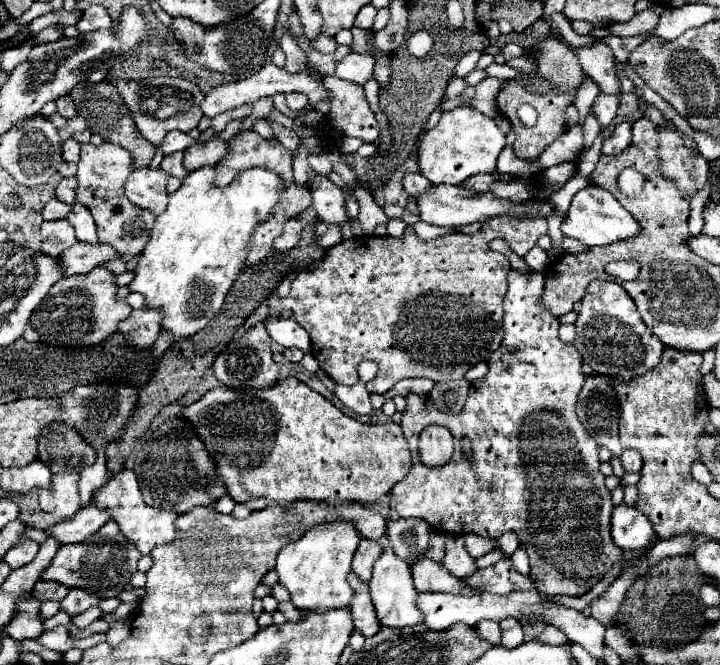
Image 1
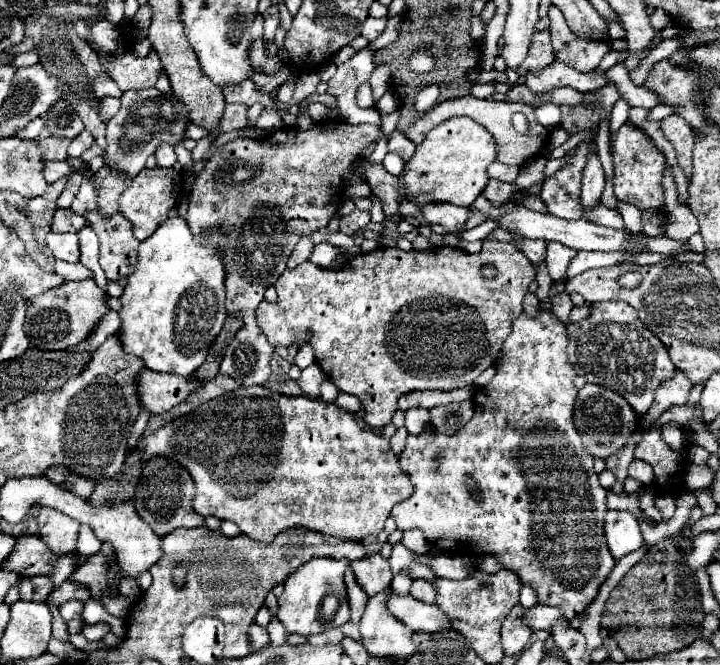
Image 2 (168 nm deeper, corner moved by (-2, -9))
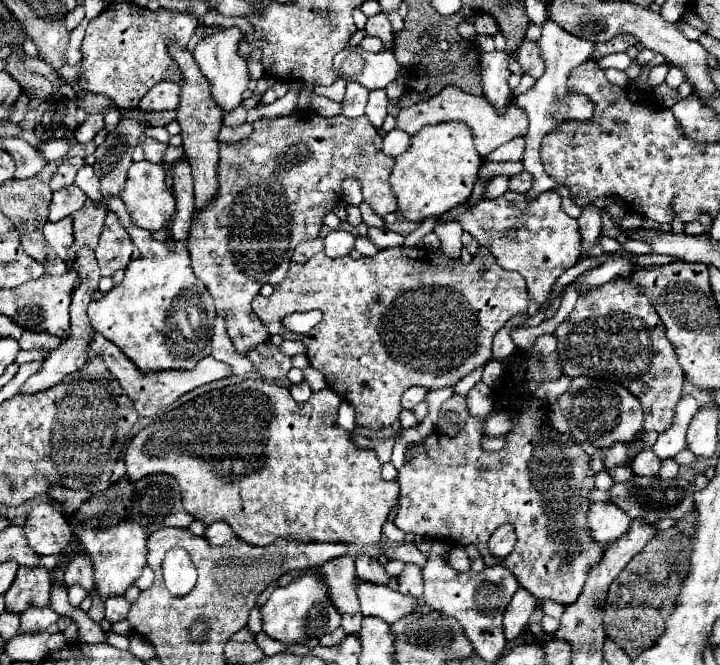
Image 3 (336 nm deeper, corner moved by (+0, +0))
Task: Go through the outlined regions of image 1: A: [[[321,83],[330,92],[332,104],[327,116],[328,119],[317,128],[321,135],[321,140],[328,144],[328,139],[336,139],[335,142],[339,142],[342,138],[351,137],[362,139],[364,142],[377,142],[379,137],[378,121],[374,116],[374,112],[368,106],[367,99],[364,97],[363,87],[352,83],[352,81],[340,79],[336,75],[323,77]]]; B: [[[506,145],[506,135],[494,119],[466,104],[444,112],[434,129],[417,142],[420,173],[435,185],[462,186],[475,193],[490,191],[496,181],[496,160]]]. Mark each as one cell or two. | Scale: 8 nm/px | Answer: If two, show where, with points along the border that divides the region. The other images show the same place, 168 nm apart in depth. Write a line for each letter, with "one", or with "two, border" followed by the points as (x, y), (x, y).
A: one
B: two, border (492, 174), (478, 173), (470, 176), (462, 185)

